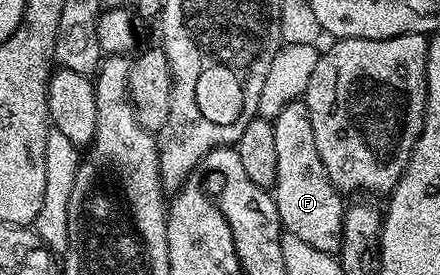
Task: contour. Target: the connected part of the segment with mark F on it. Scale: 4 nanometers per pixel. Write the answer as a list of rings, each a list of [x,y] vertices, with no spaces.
[[[296,100],[281,108],[273,120],[273,136],[277,144],[277,176],[273,197],[282,229],[297,236],[297,240],[305,240],[305,244],[310,244],[312,248],[334,255],[342,242],[345,202],[342,202],[344,199],[340,191],[332,186],[321,158],[317,156],[306,101]]]

